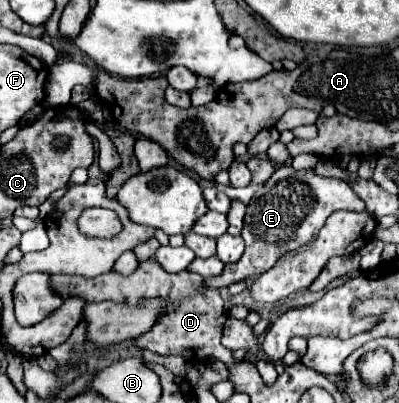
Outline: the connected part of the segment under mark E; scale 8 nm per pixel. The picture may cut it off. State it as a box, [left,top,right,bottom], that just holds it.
[206,164,366,288]

